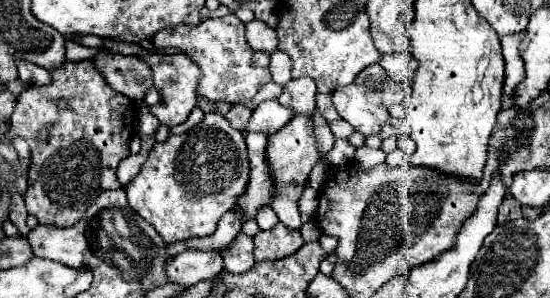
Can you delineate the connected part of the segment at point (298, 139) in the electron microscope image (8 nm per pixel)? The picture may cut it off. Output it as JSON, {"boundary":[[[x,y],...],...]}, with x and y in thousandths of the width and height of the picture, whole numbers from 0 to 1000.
{"boundary":[[[535,386],[527,413],[520,413],[502,453],[491,453],[491,466],[487,466],[487,534],[495,534],[502,628],[509,628],[509,648],[502,648],[502,668],[495,668],[491,695],[502,708],[505,735],[527,768],[549,762],[542,668],[556,628],[556,601],[560,601],[567,560],[589,527],[578,473],[575,473],[571,433],[575,426],[571,426],[571,406],[564,386]]]}

